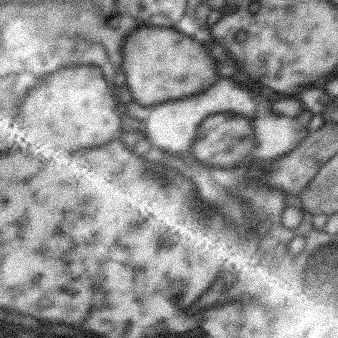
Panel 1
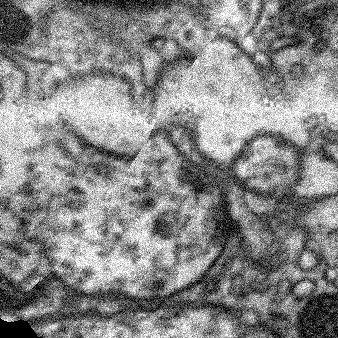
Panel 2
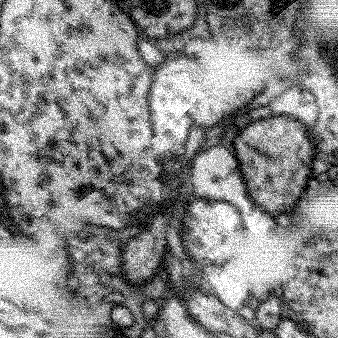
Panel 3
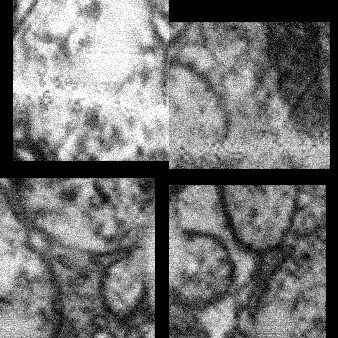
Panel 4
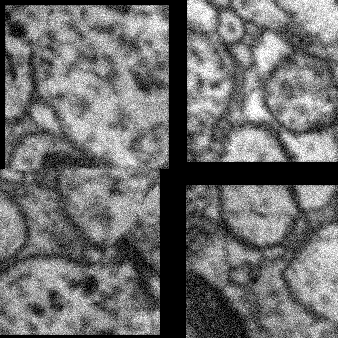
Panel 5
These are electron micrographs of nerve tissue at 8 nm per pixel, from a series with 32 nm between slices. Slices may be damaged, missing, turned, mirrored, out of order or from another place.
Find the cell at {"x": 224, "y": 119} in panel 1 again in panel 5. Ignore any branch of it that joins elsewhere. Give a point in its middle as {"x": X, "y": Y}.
{"x": 301, "y": 95}

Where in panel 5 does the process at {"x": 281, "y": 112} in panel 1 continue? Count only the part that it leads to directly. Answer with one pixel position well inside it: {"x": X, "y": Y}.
{"x": 241, "y": 53}

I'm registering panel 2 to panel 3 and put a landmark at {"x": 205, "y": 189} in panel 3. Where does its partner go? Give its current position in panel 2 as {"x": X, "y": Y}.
{"x": 230, "y": 155}

